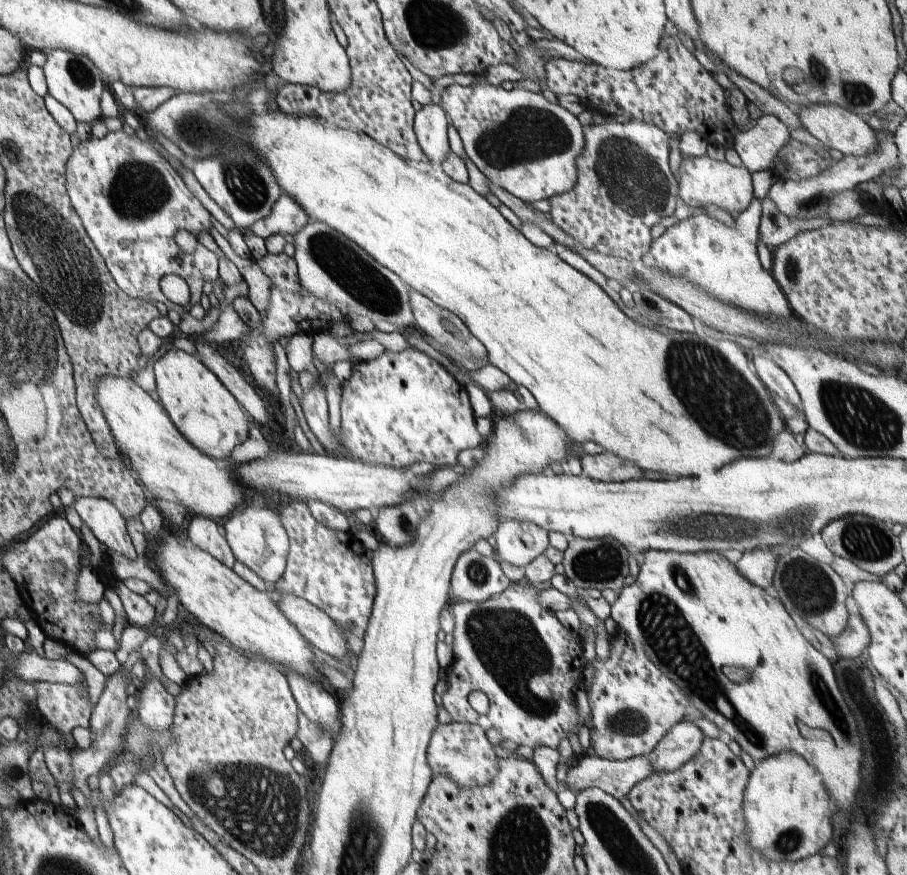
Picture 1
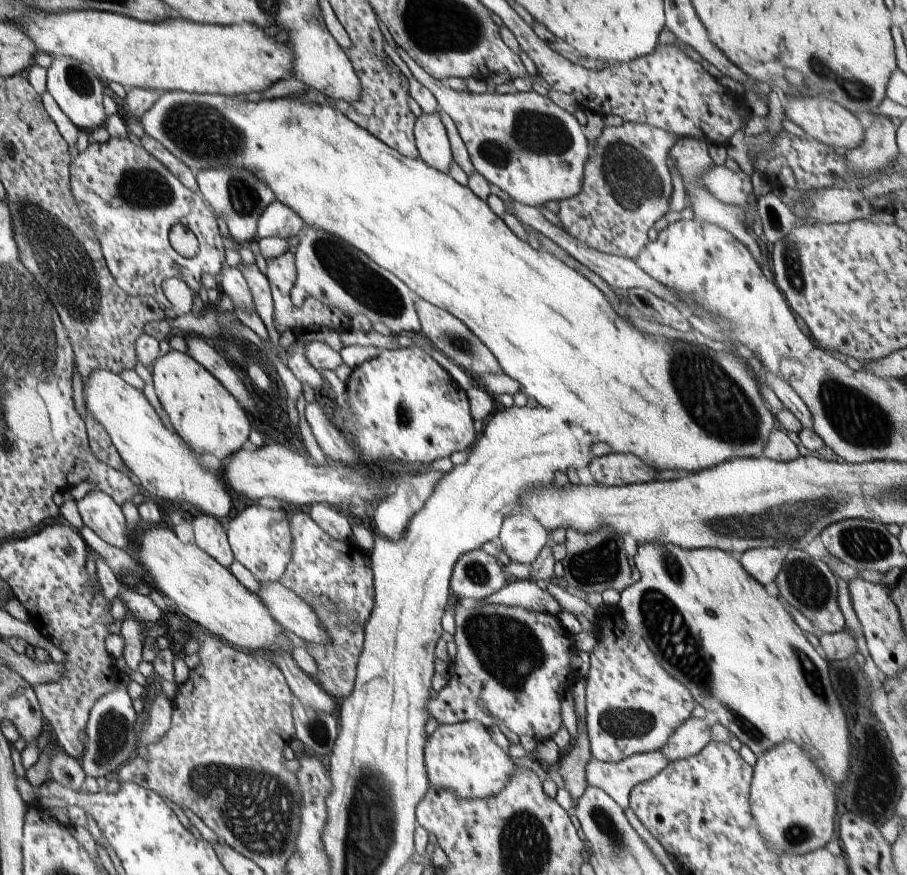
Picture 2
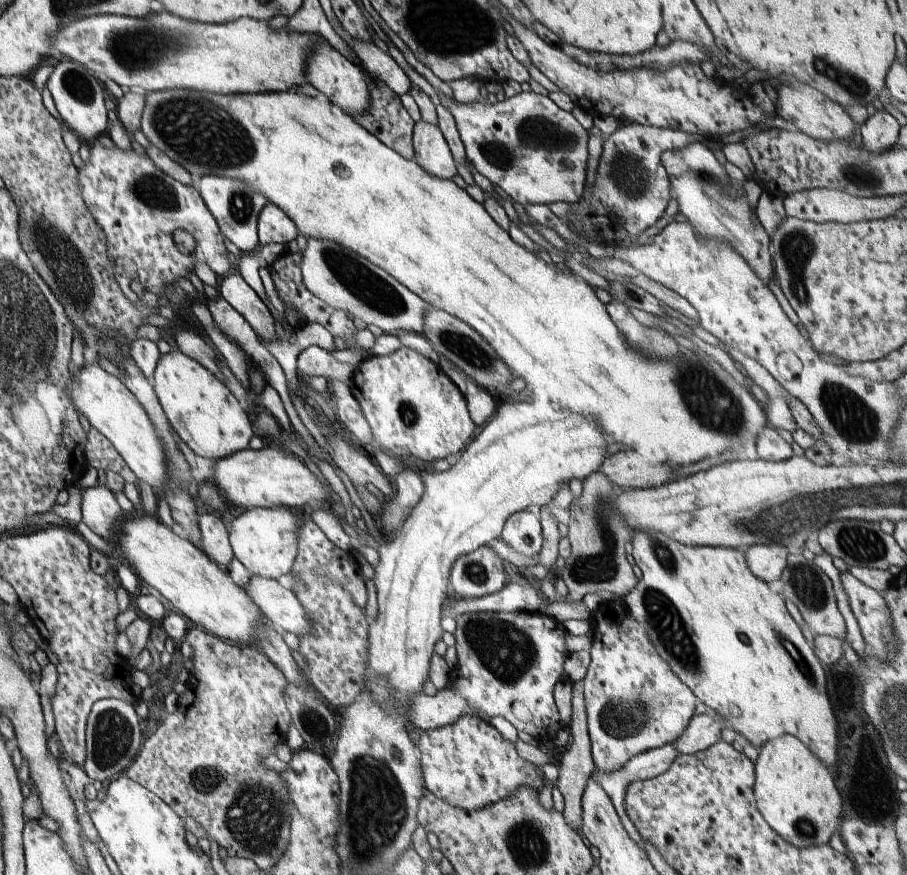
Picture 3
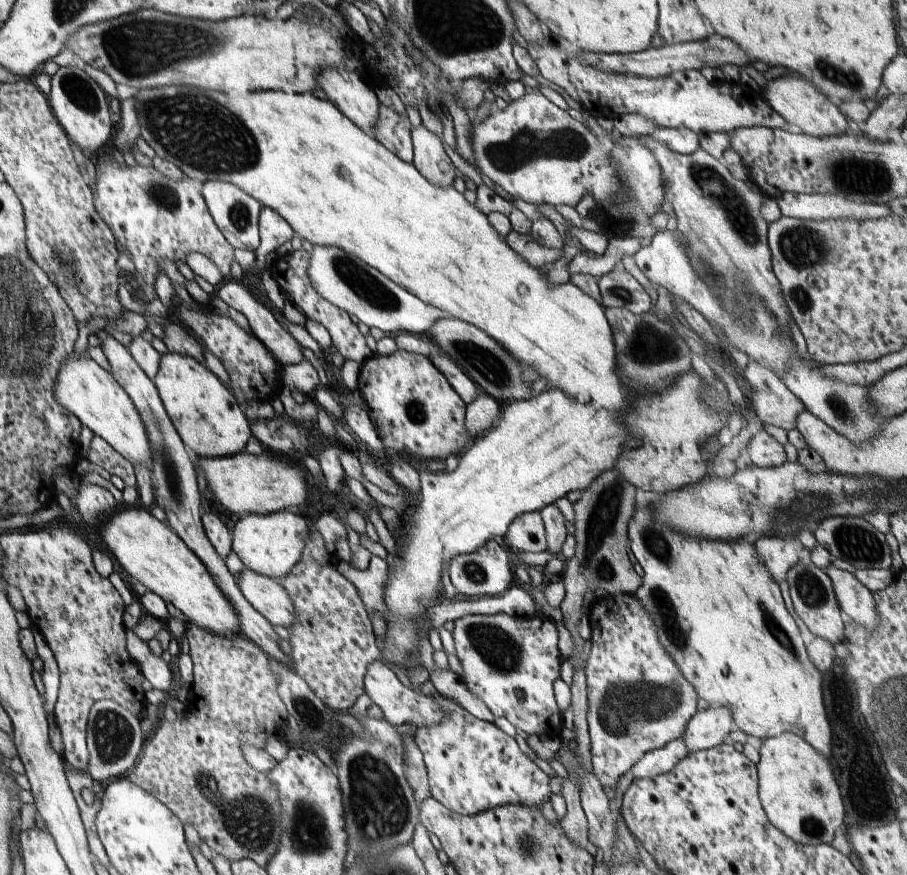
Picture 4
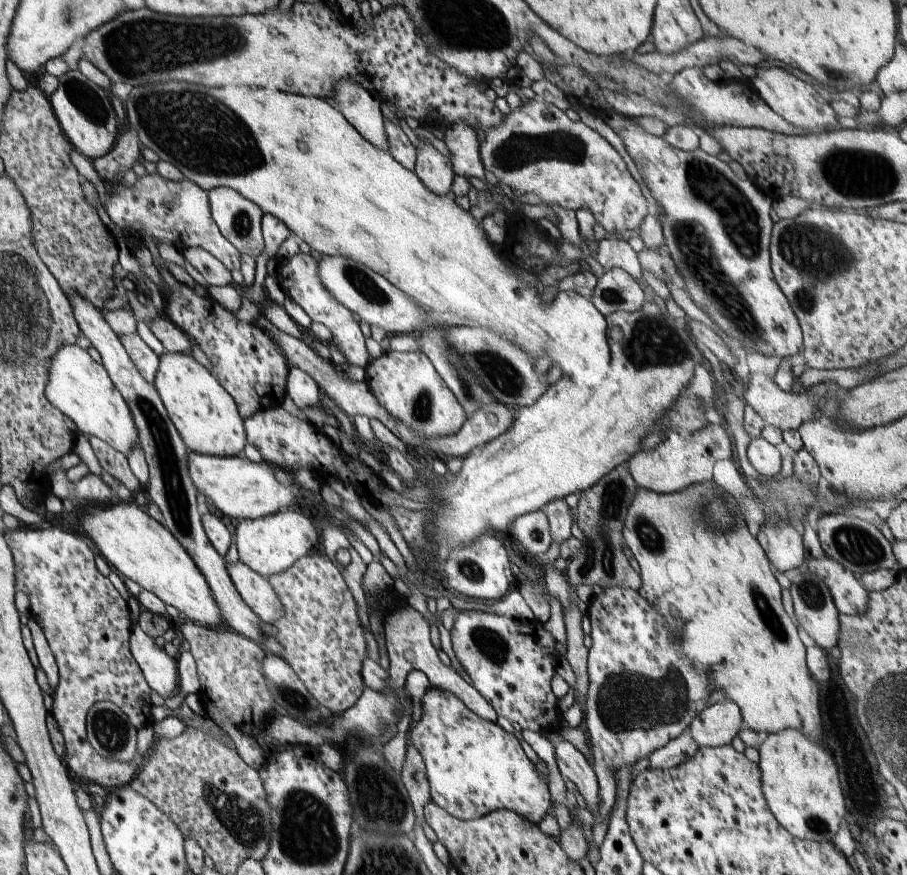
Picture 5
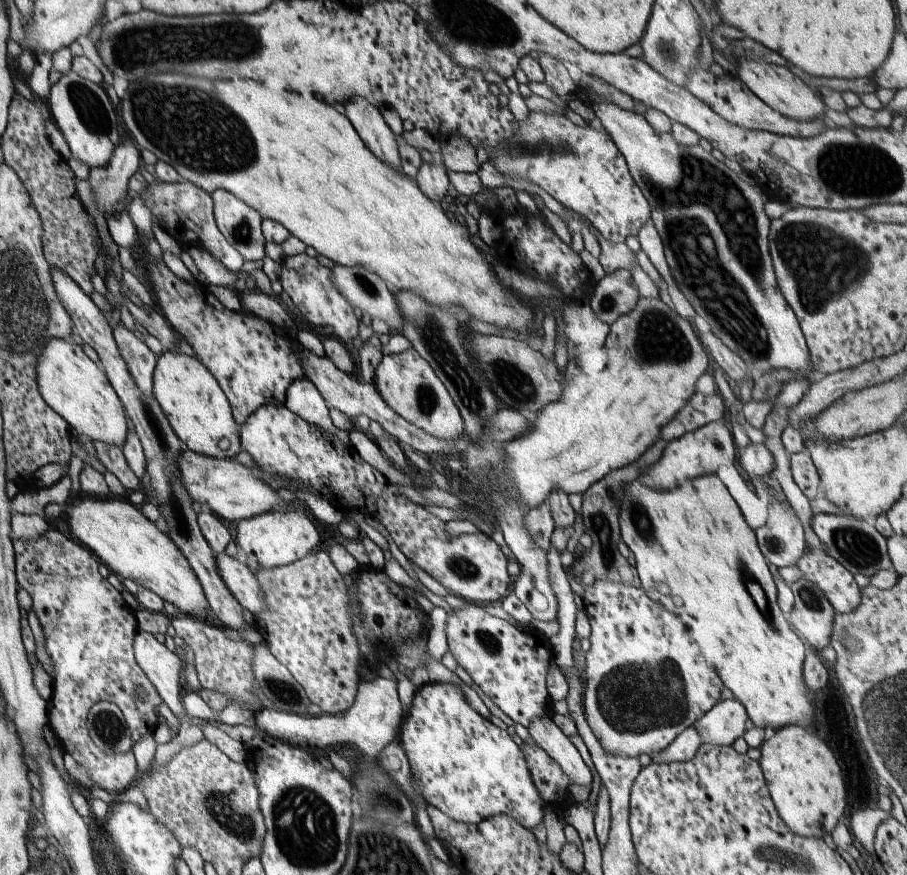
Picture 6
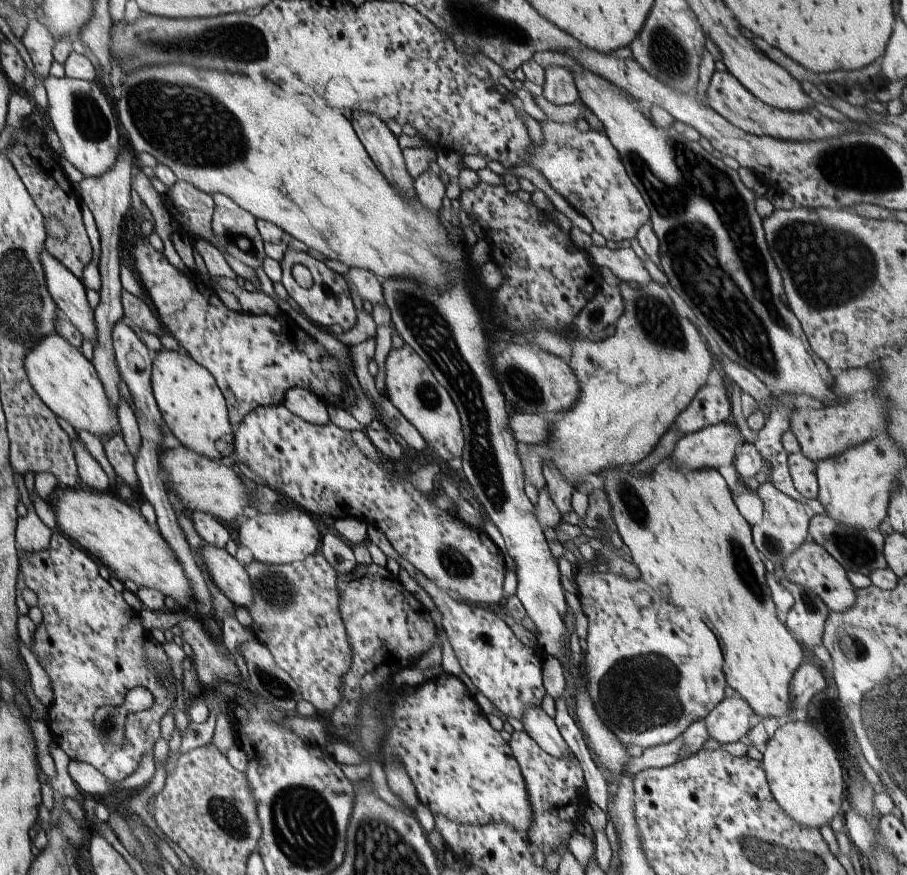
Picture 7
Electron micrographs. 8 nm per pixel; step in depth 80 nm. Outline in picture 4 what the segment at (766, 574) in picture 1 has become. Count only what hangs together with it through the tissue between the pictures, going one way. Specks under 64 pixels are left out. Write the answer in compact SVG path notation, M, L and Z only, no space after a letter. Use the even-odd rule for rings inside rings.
M759 536L754 542L754 546L758 551L760 560L766 565L766 568L772 573L776 582L784 580L787 572L800 560L798 552L802 544L798 538L790 536Z

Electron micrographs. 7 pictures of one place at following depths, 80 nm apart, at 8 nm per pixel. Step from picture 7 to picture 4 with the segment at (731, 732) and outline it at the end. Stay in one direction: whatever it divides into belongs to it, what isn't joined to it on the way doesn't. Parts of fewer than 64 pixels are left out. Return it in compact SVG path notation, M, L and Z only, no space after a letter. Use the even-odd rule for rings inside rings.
M712 705L688 721L683 737L692 752L720 746L735 729L733 712L725 706Z

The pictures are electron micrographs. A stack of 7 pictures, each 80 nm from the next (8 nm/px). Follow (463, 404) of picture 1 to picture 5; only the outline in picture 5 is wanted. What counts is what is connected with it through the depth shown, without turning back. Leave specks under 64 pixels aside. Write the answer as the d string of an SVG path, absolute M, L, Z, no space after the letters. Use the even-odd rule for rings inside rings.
M420 350L384 352L378 359L369 362L364 381L382 407L423 439L452 436L468 418L455 394L452 394L430 359Z

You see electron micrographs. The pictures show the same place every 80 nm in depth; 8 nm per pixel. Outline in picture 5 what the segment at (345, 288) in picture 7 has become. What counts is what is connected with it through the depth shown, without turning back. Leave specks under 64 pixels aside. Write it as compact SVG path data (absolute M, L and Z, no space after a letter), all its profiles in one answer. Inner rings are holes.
M305 253L296 254L296 257L280 260L276 272L276 281L285 292L304 312L312 322L326 325L333 334L333 344L339 348L350 365L358 365L367 368L368 352L364 344L367 336L366 328L354 320L352 311L340 304L332 293L322 284L318 276L318 263L312 255Z

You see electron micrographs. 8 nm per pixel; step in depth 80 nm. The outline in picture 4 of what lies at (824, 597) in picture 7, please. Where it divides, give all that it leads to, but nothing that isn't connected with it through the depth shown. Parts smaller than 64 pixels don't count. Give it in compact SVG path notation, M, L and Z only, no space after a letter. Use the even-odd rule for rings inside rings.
M832 562L823 571L831 578L837 603L849 620L873 631L880 622L873 592L852 571L837 568Z

